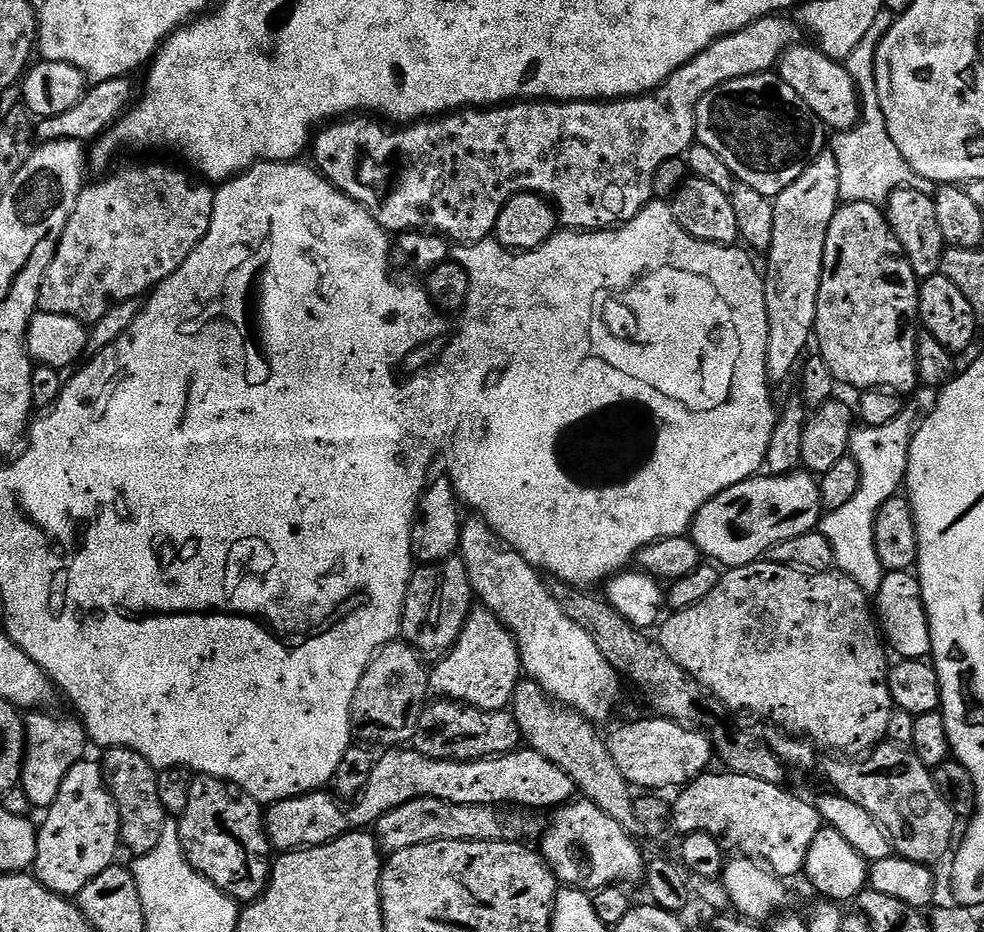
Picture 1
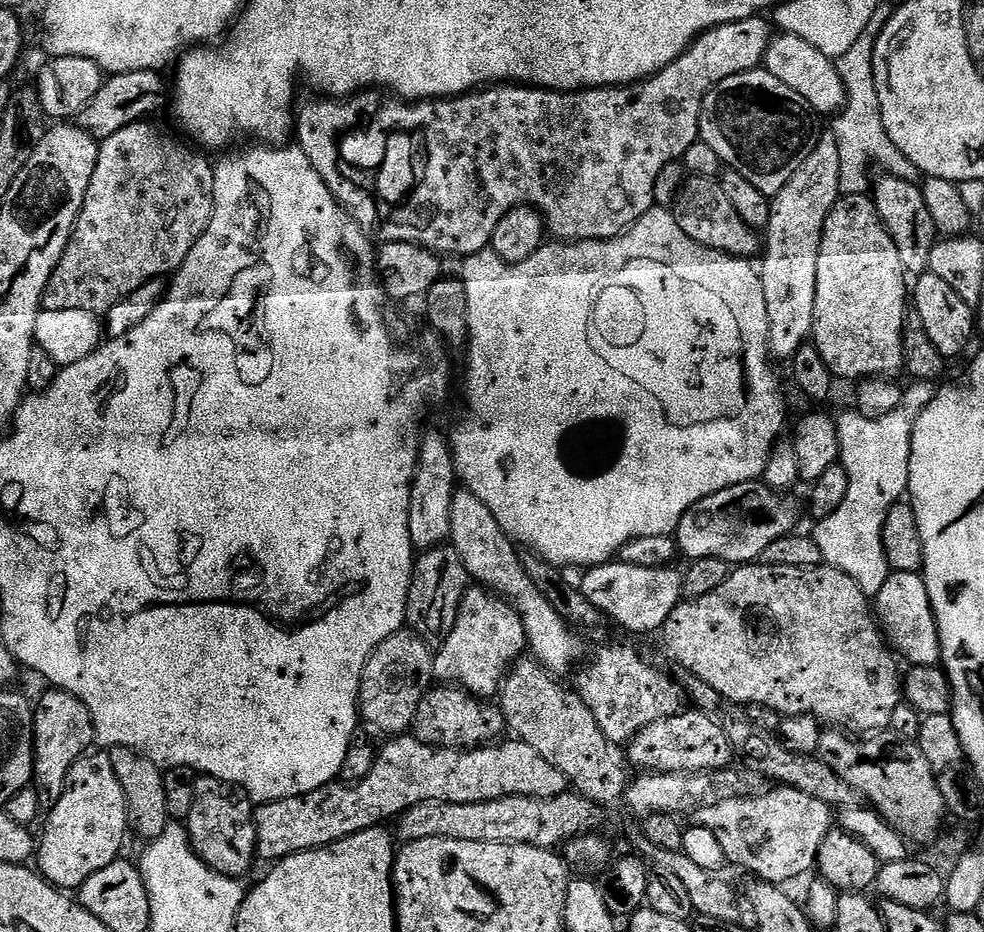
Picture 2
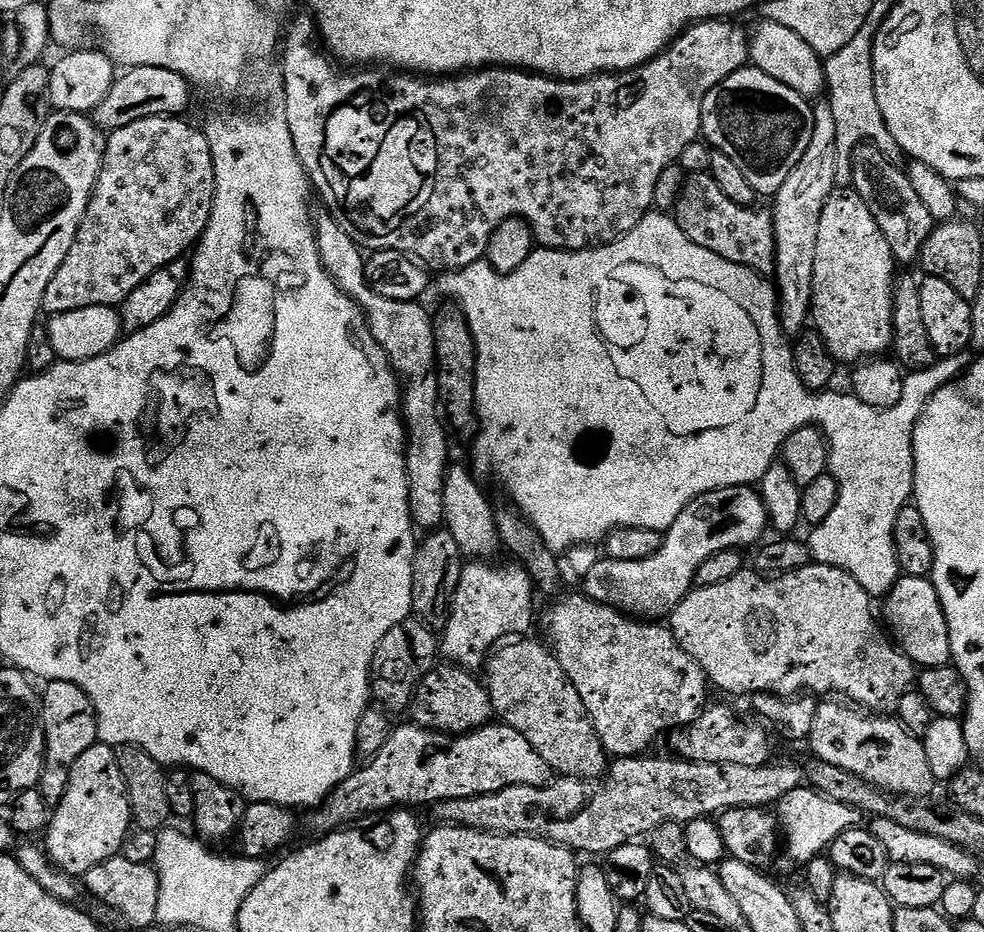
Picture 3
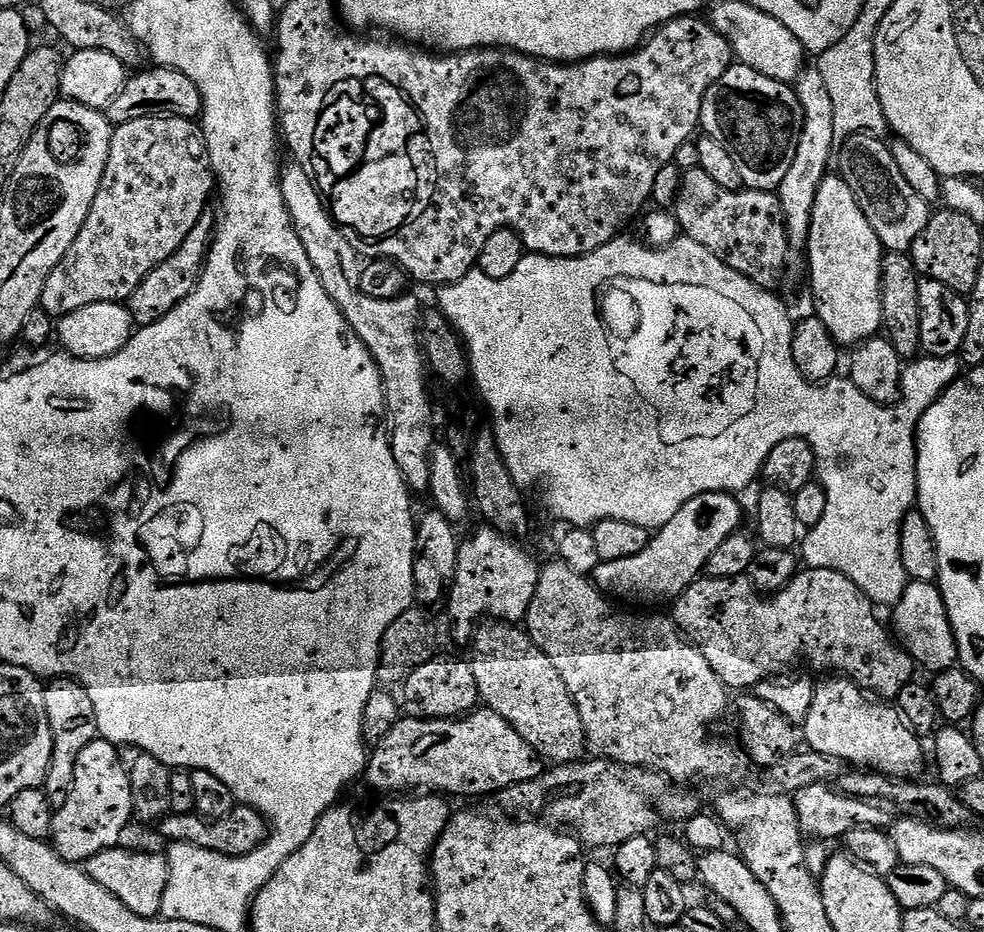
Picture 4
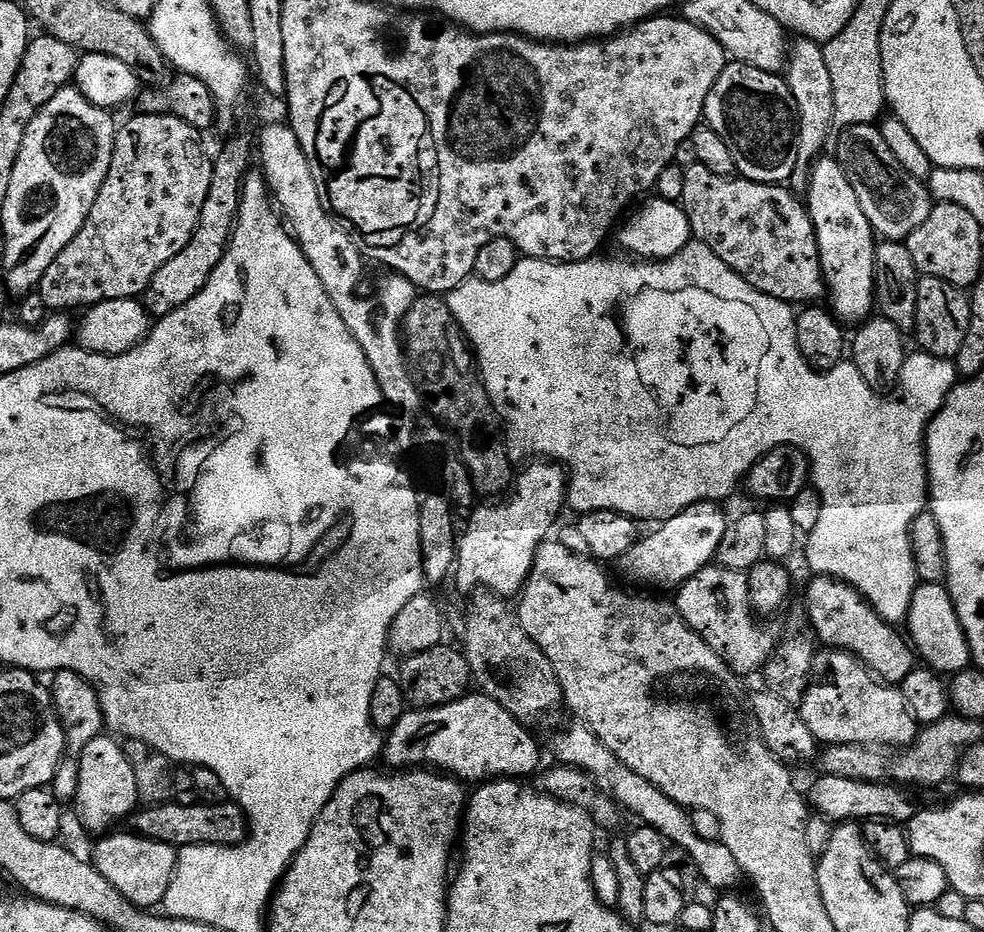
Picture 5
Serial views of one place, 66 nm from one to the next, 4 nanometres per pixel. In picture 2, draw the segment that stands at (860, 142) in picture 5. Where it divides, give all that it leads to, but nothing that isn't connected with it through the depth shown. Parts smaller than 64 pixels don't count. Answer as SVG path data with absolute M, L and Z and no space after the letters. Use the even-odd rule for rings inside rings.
M881 175L881 180L871 185L870 195L876 203L880 220L886 226L890 238L894 238L894 246L898 246L898 258L902 262L905 273L917 277L928 271L930 250L936 245L938 233L934 226L934 218L930 218L930 210L926 210L923 191L916 184L906 182L897 176Z

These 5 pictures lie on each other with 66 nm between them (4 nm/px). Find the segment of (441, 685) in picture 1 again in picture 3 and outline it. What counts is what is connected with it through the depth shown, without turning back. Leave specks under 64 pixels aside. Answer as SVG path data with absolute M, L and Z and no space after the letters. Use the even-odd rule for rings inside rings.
M476 558L471 562L465 563L462 574L458 578L458 586L452 592L452 602L447 609L448 612L448 625L444 628L444 636L439 637L438 648L442 653L443 659L449 664L459 664L461 668L469 670L477 670L476 668L483 669L489 656L492 655L497 644L501 643L505 638L515 637L517 634L528 634L532 628L532 596L534 597L534 585L530 574L526 572L519 562L508 562L512 564L492 564L496 562L489 562L484 558Z

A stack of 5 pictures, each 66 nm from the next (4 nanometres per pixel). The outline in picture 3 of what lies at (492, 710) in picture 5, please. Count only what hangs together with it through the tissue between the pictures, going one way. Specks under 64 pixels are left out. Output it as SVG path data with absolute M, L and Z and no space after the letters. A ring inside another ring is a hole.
M405 722L401 728L400 725L393 727L390 738L386 738L386 746L382 746L382 750L378 750L378 754L374 754L372 760L367 761L367 763L360 767L357 767L351 776L346 777L342 783L324 799L323 804L319 805L319 807L311 813L311 816L313 815L312 824L317 828L317 833L327 834L337 831L356 822L359 816L368 816L371 812L384 814L389 810L404 810L409 806L416 806L412 804L429 804L429 806L435 806L442 800L461 800L462 798L474 798L482 794L494 794L506 786L538 786L540 788L542 785L548 783L549 780L553 779L554 776L552 767L538 755L538 750L534 750L534 746L530 746L530 742L526 742L526 738L522 738L522 734L518 734L518 730L514 730L510 725L503 722L489 722L483 724L480 728L475 728L472 732L465 732L463 736L457 736L455 738L442 732L435 732L429 728L420 728L417 724L411 722Z

